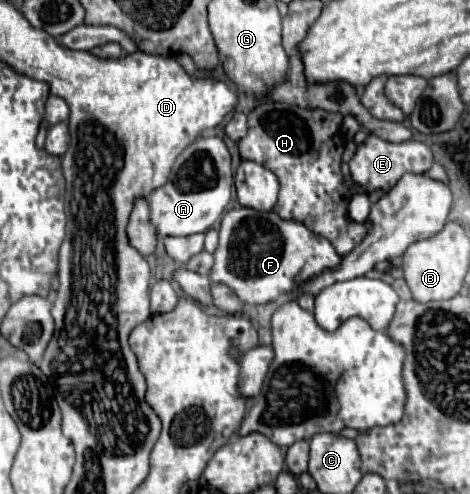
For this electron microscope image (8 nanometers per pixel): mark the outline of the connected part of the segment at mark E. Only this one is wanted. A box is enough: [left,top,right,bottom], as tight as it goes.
[350,141,432,189]

